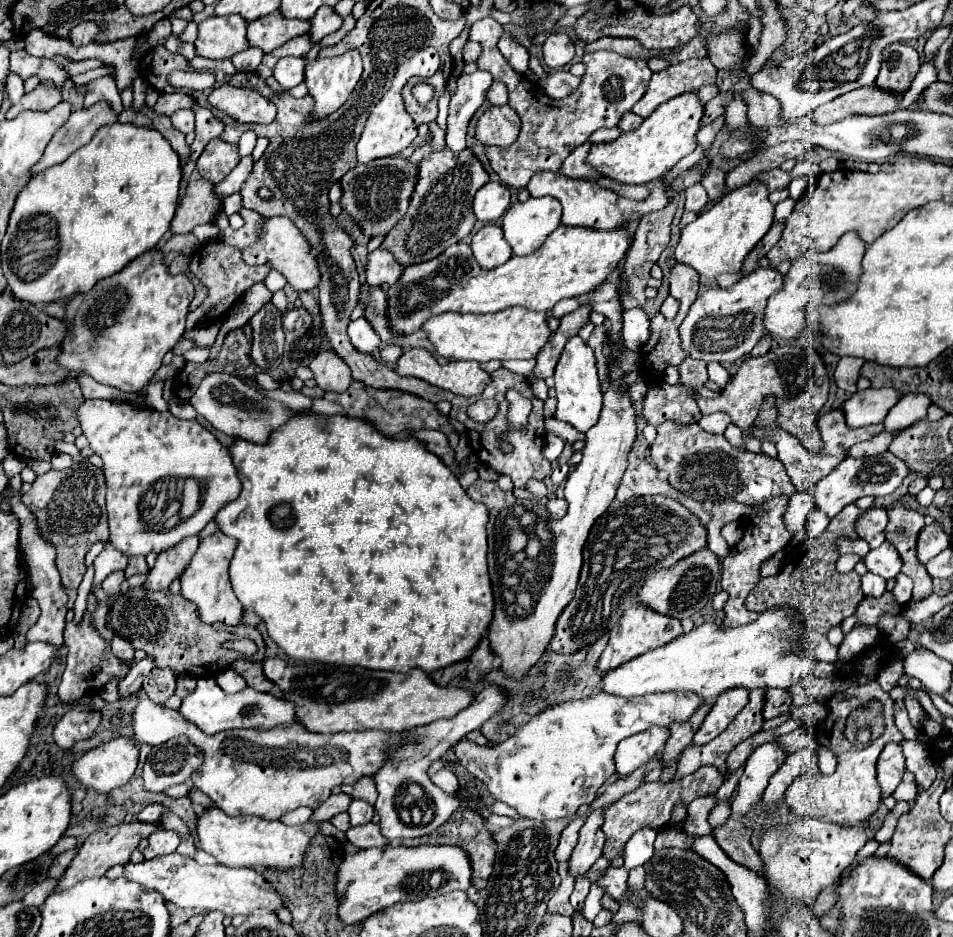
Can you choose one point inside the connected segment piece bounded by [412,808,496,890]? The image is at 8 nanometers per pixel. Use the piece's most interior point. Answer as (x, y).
(465, 829)

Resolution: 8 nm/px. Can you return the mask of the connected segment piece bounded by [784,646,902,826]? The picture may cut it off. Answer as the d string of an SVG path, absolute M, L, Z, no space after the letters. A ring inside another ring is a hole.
M876 646L876 648L866 650L860 656L862 658L852 664L850 672L864 672L864 676L872 676L872 684L866 684L864 688L848 688L848 692L828 700L828 704L830 704L830 716L826 718L826 724L830 724L828 748L838 758L838 766L836 766L836 772L830 774L830 776L824 776L824 774L806 776L804 774L804 776L798 776L792 782L792 786L784 794L784 802L788 804L790 812L796 814L796 816L814 818L814 820L822 820L822 822L832 822L832 824L840 824L840 826L856 826L856 824L868 822L880 806L880 786L876 784L876 756L880 756L882 748L888 742L900 742L902 740L902 734L894 726L894 718L892 718L894 700L884 690L880 690L880 686L876 682L876 674L884 666L884 658L892 656L892 650L886 648L886 646ZM870 700L876 700L876 702L882 704L886 732L878 740L866 744L866 748L854 748L846 740L840 720L848 718L856 708L864 708L866 702L870 702Z

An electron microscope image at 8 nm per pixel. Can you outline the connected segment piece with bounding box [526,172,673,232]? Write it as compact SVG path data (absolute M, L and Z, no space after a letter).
M538 172L530 182L528 182L528 192L532 196L552 196L562 204L562 224L564 226L584 226L584 228L596 228L602 232L610 232L610 230L622 230L628 228L630 224L638 224L644 216L648 216L650 212L656 212L660 208L664 208L668 204L666 198L666 188L670 186L673 179L668 175L660 184L656 184L646 200L630 200L630 198L622 198L616 192L598 186L592 180L568 180L564 176L560 176L558 172Z

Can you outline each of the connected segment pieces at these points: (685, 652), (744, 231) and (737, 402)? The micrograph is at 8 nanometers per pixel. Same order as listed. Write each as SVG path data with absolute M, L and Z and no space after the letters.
M772 606L754 622L740 628L724 628L716 622L704 622L688 634L678 636L664 648L656 648L622 664L604 676L604 692L634 698L652 692L688 690L704 700L716 698L728 688L788 688L810 674L816 656L808 644L800 642L808 622L798 618L798 608Z
M750 182L724 194L710 210L702 212L682 230L674 252L676 260L712 280L722 272L738 272L746 254L762 240L774 222L774 204L768 200L768 194L766 184L762 182Z
M778 346L764 356L744 360L738 372L728 380L728 384L716 398L696 396L696 402L704 416L714 412L728 412L732 424L736 424L742 432L750 432L756 426L764 398L772 396L778 410L776 426L796 436L810 454L820 454L824 444L816 428L816 418L828 400L828 388L830 380L820 356L810 354L800 346Z

